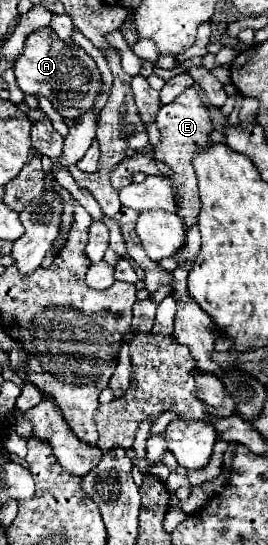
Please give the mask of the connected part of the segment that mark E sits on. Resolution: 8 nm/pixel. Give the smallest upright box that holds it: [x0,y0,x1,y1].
[153,86,211,228]

